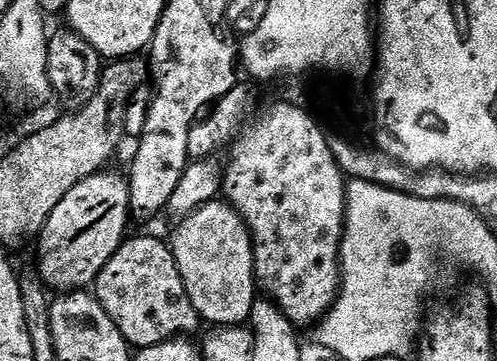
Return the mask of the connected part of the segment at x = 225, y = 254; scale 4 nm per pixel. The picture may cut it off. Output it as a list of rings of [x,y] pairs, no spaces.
[[[226,201],[207,202],[193,211],[188,218],[178,223],[175,235],[169,238],[169,245],[177,268],[181,272],[181,280],[185,284],[185,292],[189,292],[189,300],[193,300],[193,308],[197,308],[200,319],[212,327],[241,326],[251,317],[251,309],[257,301],[257,283],[255,280],[255,257],[251,249],[251,235],[239,215],[227,205]]]

